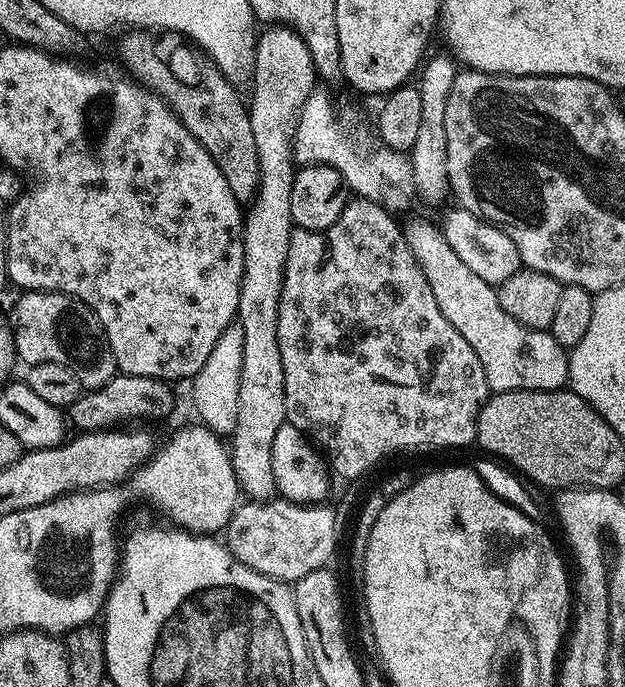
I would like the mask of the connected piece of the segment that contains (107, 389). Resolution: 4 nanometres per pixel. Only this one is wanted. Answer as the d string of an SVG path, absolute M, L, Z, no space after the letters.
M117 374L100 388L85 391L72 403L70 420L77 429L84 432L116 430L128 426L131 420L164 420L176 404L172 393L173 385L166 380L145 376L125 376Z

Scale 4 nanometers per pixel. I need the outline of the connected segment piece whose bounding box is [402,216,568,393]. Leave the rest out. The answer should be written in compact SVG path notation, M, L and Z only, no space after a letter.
M412 216L403 221L406 246L410 246L410 254L422 266L422 274L426 274L426 282L430 282L430 290L434 290L434 299L438 301L438 310L446 314L446 322L470 342L470 350L478 354L478 362L482 362L482 370L486 374L486 382L493 393L513 392L514 390L534 390L535 392L549 392L555 388L562 388L568 384L568 352L561 346L551 331L538 328L527 328L518 323L506 310L502 310L502 302L498 302L496 288L487 284L458 254L454 254L454 246L446 242L443 227L424 216Z

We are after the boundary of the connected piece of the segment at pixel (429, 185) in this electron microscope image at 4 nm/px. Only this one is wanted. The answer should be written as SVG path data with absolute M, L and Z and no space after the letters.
M451 55L436 56L432 61L419 69L418 87L422 94L422 122L418 129L418 138L414 141L410 153L412 161L412 177L416 183L415 195L436 204L439 200L449 199L448 170L446 168L446 98L450 98L450 86L454 86L454 78L458 64Z

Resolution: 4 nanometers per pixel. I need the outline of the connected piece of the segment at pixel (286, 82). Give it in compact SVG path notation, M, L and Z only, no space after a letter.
M268 26L259 33L256 42L256 61L252 63L251 80L252 104L250 100L247 109L250 126L254 130L254 147L258 152L260 185L256 187L256 195L247 205L244 218L244 269L236 311L236 320L242 330L242 382L238 386L238 426L234 426L230 437L230 455L235 487L243 495L245 492L249 501L267 502L277 495L272 465L274 434L278 434L278 426L286 422L282 350L278 350L278 302L282 294L286 254L290 250L290 238L294 231L290 214L290 190L294 190L298 165L294 159L292 143L296 140L296 127L300 124L302 110L310 94L317 91L318 77L314 58L310 58L310 50L300 36L292 28Z

